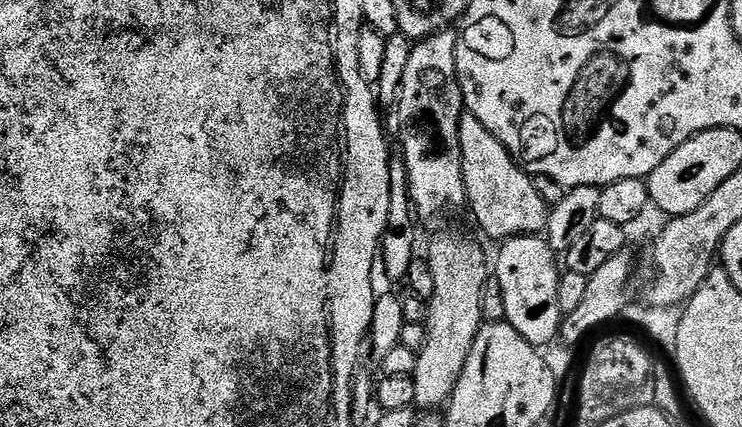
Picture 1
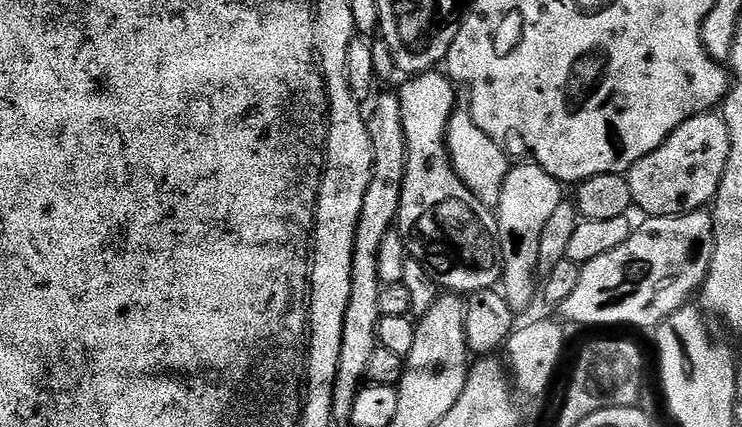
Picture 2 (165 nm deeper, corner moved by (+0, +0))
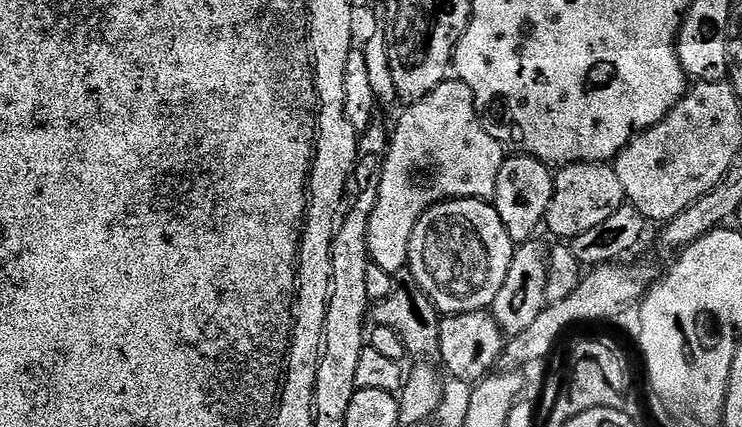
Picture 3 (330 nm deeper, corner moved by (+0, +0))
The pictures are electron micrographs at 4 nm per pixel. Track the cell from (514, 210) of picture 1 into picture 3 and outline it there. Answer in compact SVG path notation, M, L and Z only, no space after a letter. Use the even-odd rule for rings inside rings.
M455 78L445 79L426 98L403 109L388 141L388 155L378 186L378 202L368 223L371 263L393 274L405 271L408 239L426 209L441 200L487 200L496 194L498 174L506 149L480 124L470 86Z

